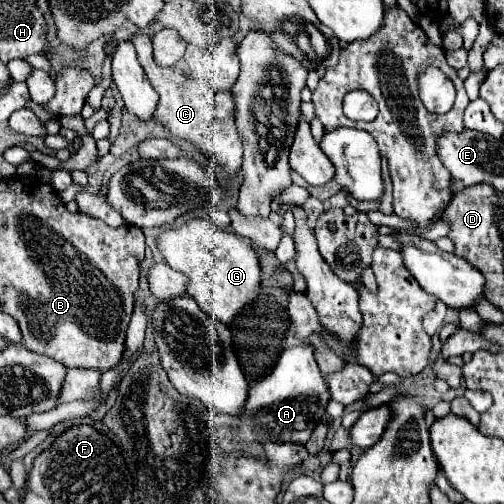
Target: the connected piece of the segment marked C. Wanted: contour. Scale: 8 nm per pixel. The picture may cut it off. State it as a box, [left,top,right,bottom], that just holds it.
[130,33,242,173]

